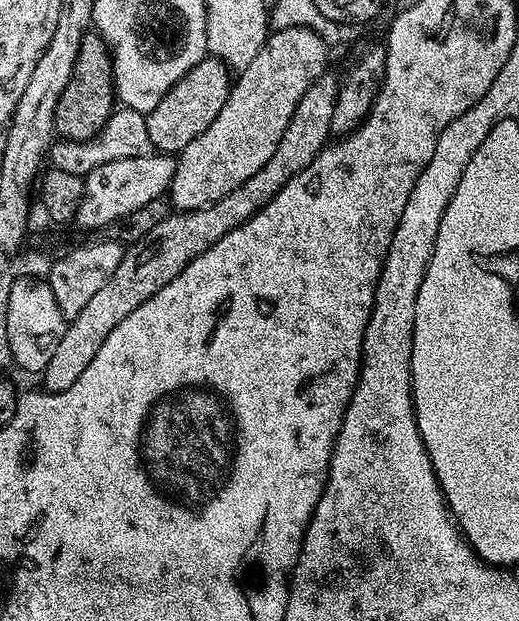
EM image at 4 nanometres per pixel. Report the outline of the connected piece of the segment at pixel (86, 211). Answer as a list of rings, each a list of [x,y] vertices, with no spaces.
[[[150,154],[139,158],[119,158],[91,170],[83,177],[85,192],[78,203],[75,224],[81,228],[108,229],[139,210],[139,206],[162,199],[169,191],[176,165],[172,155]]]

